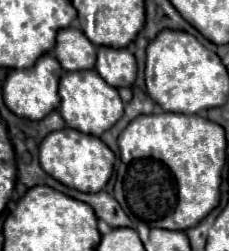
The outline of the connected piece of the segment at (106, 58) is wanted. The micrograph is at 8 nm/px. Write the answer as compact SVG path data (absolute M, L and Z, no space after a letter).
M98 47L96 71L112 87L130 87L136 79L136 57L128 49Z

